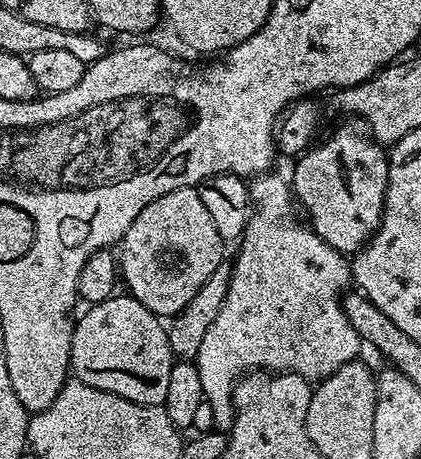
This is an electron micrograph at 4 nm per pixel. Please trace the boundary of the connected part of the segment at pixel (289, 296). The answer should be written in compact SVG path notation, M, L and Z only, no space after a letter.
M265 172L259 176L253 177L250 182L250 193L254 203L252 217L248 219L248 226L244 229L244 236L239 243L240 251L236 254L236 262L231 263L232 279L228 281L228 291L224 297L222 308L218 308L218 317L214 319L214 324L210 324L210 332L206 332L206 336L202 336L202 345L198 347L198 352L194 359L198 368L198 377L202 379L202 392L204 393L204 401L210 404L210 409L214 412L214 427L221 432L231 431L232 420L236 416L236 408L232 405L232 393L237 382L244 377L245 374L253 372L287 372L290 374L301 374L309 380L319 380L329 378L334 372L338 372L338 368L342 368L342 364L347 362L355 362L361 357L360 349L362 343L358 332L354 332L354 327L350 325L350 320L344 311L343 297L349 289L352 282L352 271L350 262L345 255L340 254L330 244L326 244L326 240L314 233L307 225L296 223L292 216L292 206L294 207L294 195L289 179L284 178L280 174L272 174L273 172Z

